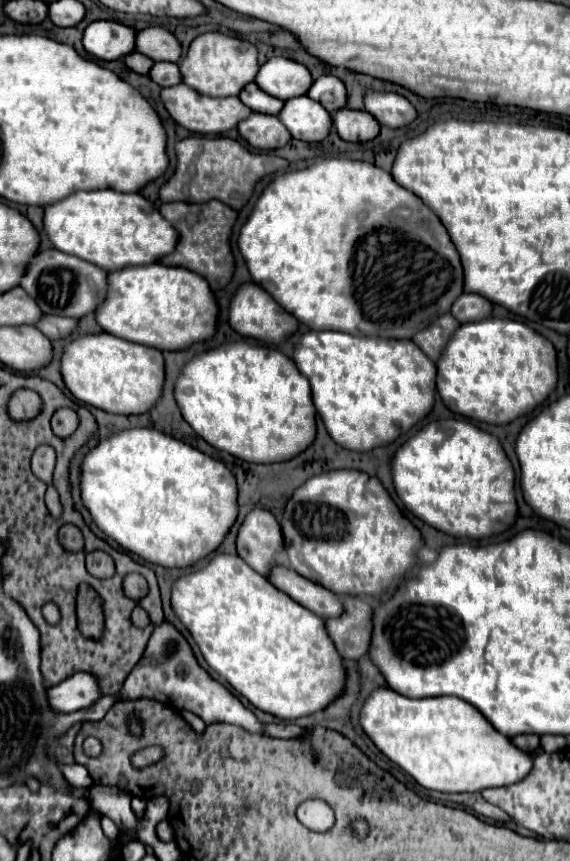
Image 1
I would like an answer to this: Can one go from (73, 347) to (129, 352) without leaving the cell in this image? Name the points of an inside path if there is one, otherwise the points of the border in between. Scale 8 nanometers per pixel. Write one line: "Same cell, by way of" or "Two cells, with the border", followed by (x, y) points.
Same cell, by way of (85, 348), (118, 344)

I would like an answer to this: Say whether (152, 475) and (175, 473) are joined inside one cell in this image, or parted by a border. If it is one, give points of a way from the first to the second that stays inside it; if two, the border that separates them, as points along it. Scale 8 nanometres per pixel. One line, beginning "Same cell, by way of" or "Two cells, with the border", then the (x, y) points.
Same cell, by way of (165, 470)

